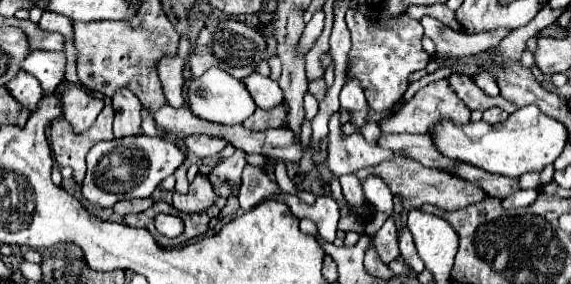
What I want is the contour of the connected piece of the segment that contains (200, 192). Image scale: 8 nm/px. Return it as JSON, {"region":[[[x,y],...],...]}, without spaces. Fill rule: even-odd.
{"region":[[[196,175],[194,181],[190,183],[190,193],[188,195],[174,193],[172,205],[174,205],[174,209],[188,213],[188,215],[206,213],[212,205],[216,205],[218,209],[224,209],[226,197],[216,195],[210,181],[204,181],[204,175]]]}

